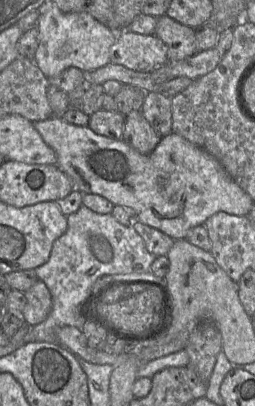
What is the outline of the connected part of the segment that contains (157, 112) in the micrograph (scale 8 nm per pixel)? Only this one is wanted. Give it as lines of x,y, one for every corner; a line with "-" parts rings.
158,91
146,92
141,108
142,115
155,130
164,137
172,132
172,98

